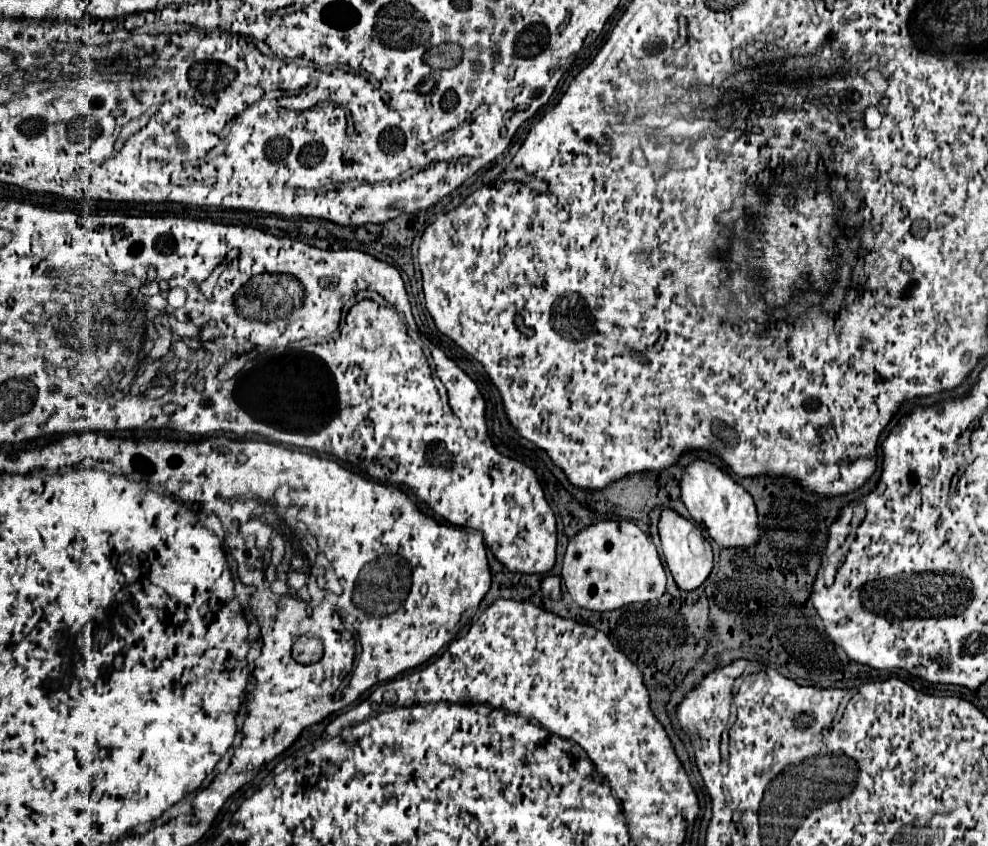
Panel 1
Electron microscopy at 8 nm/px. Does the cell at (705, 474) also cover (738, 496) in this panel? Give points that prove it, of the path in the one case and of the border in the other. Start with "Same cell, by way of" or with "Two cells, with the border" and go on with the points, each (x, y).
Same cell, by way of (722, 485)

